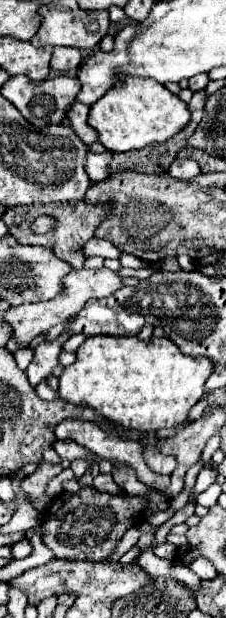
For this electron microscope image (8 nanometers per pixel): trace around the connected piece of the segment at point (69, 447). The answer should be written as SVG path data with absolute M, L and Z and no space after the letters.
M55 441L53 449L57 451L59 457L73 461L73 459L89 459L89 451L85 451L81 445L77 445L75 441Z

